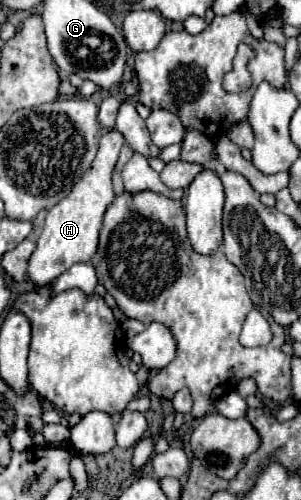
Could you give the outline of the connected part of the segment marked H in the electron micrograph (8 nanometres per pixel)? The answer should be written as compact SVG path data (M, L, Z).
M111 130L101 136L99 140L99 152L91 164L91 168L81 176L81 180L73 186L71 194L63 198L59 204L55 204L45 218L43 232L37 240L37 248L29 258L29 270L27 276L35 286L47 286L57 276L61 276L67 268L71 268L77 262L89 262L93 254L97 252L99 242L99 230L101 220L105 214L105 208L115 200L115 192L111 186L111 174L119 156L121 146L125 144L123 134L117 130Z

